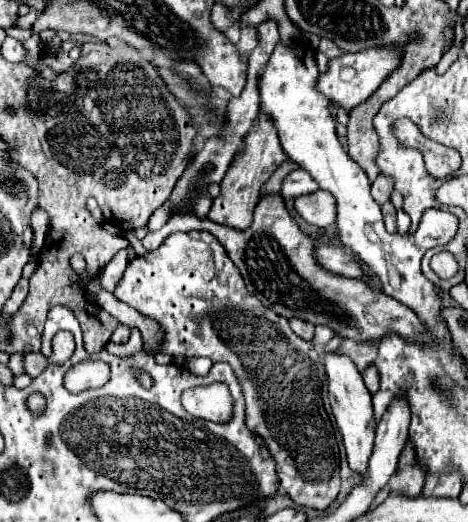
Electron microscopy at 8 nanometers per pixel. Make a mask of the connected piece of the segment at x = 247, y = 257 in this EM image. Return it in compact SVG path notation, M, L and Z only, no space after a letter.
M270 195L262 199L256 205L252 225L244 231L216 225L208 219L196 219L192 213L186 213L180 217L174 215L162 229L148 233L142 239L142 245L154 251L168 235L192 229L204 229L212 233L226 247L234 265L240 269L246 281L246 289L268 309L282 317L300 317L314 325L322 323L332 327L338 335L356 341L380 339L388 331L394 331L408 341L428 343L430 339L416 313L406 305L396 303L396 299L386 297L380 291L372 291L364 281L332 275L320 269L314 261L312 241L298 229L296 221L286 211L284 199L280 195Z

